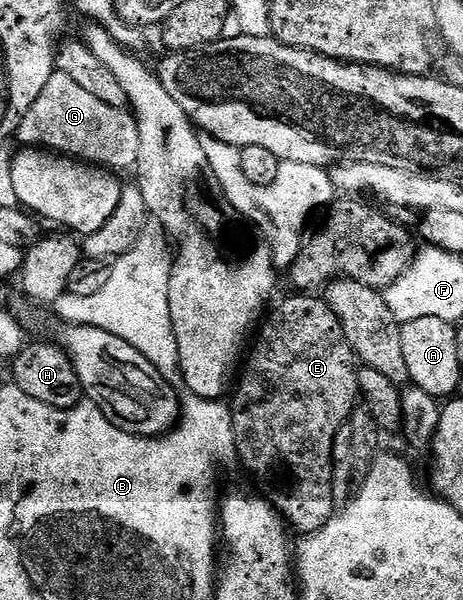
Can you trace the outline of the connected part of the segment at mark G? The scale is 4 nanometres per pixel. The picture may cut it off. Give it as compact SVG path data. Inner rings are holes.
M58 70L45 82L45 90L37 94L37 102L29 106L29 114L19 124L18 143L23 146L34 146L50 150L89 164L98 164L108 170L119 168L134 169L139 163L139 121L127 108L105 106L93 94L88 94L82 86L77 86L69 74L61 74Z

